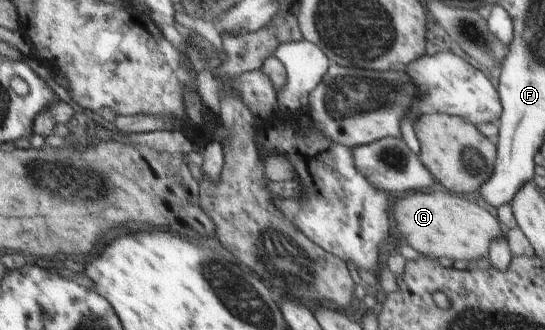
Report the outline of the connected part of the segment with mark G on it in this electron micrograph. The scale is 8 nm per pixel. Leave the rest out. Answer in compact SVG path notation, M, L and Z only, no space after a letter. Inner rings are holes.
M414 190L412 194L402 195L396 200L393 208L398 232L406 238L406 242L420 254L434 256L436 258L446 256L456 262L464 260L476 260L482 256L488 257L489 242L492 239L508 236L508 228L504 228L499 219L499 212L484 202L472 200L472 195L458 196L457 192L424 192Z

